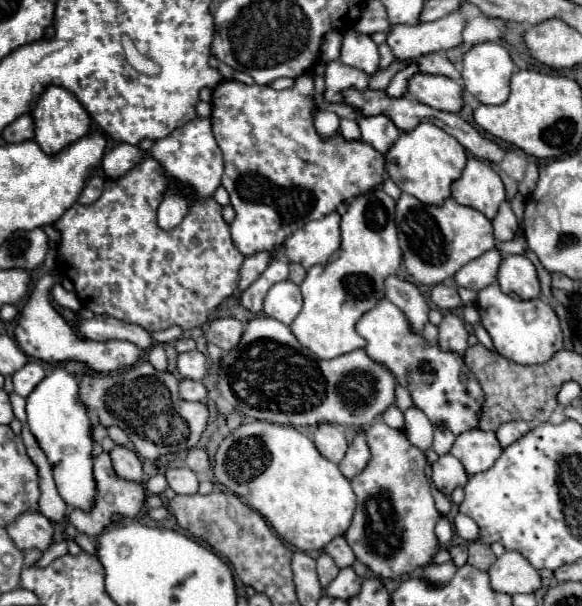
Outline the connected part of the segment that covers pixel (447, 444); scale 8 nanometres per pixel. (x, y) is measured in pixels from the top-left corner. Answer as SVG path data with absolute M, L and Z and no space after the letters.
M437 425L435 427L435 441L433 441L433 451L437 455L445 455L449 453L449 449L453 447L453 441L455 441L455 435L445 429L445 425Z

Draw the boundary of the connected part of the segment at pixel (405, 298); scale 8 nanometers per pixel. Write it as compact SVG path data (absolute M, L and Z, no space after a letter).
M395 275L387 277L385 279L385 299L389 299L393 305L397 305L403 311L413 333L423 331L427 323L429 307L413 283L401 281Z

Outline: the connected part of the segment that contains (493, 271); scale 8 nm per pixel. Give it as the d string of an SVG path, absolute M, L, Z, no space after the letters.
M491 249L491 251L483 253L481 257L463 265L455 273L453 281L457 283L457 287L467 287L467 289L473 289L473 291L481 291L487 285L497 281L499 265L501 265L501 253Z

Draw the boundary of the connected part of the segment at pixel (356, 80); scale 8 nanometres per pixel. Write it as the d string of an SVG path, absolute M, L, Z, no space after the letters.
M331 61L325 71L325 99L331 103L341 101L341 93L349 87L365 89L369 85L369 75L361 69L353 69L341 61Z

